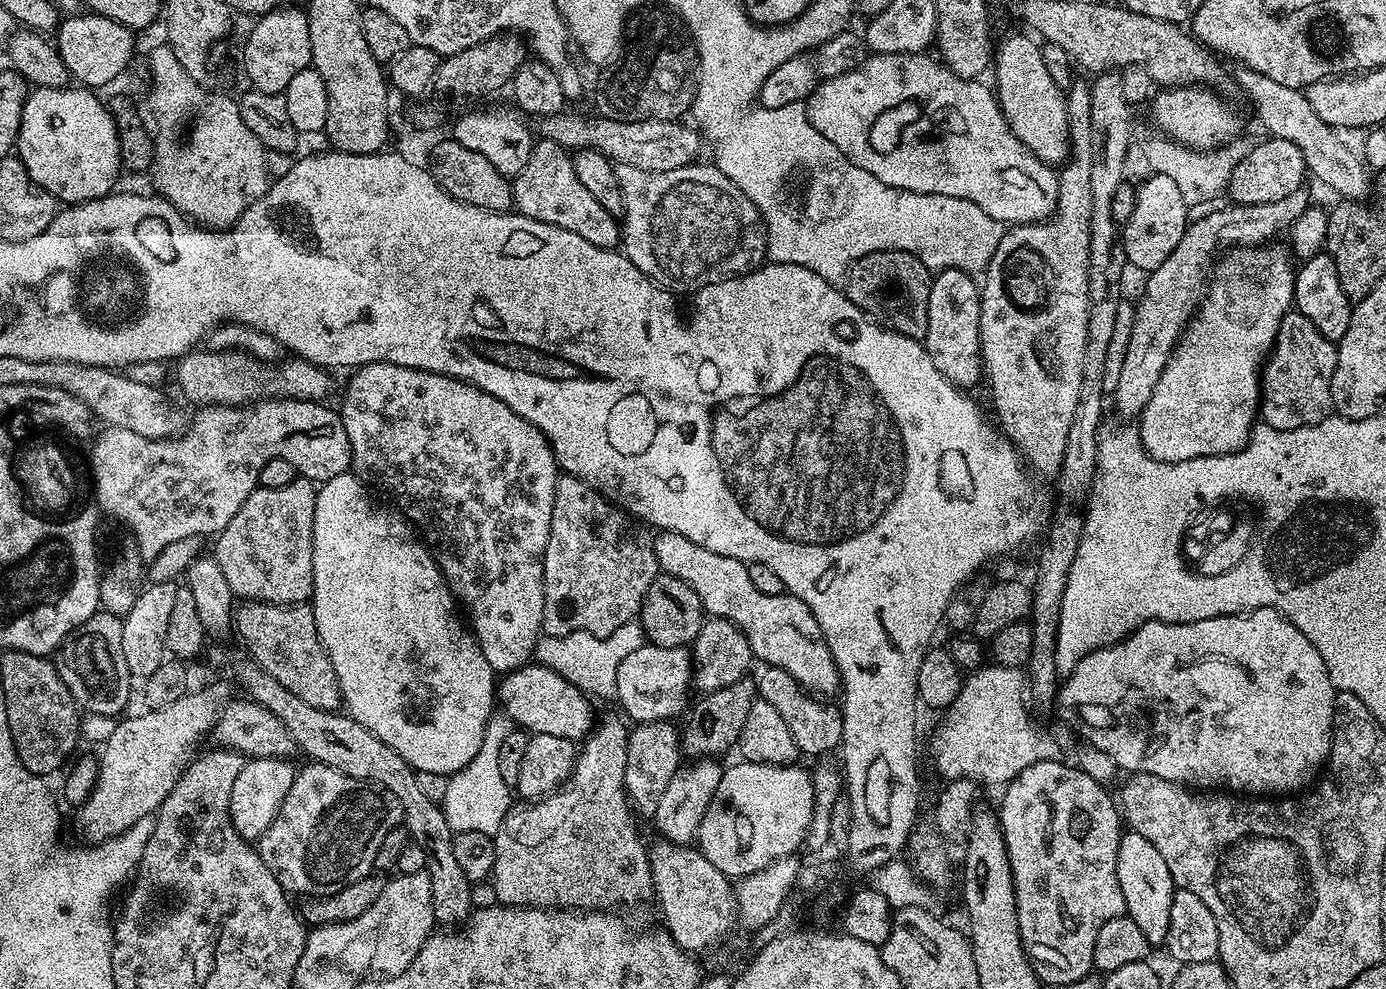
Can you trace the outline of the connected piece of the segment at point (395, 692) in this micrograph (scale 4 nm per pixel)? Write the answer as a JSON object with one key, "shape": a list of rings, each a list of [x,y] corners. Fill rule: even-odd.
{"shape":[[[351,471],[338,474],[338,478],[330,478],[323,481],[316,489],[316,501],[314,502],[314,586],[312,587],[312,595],[310,597],[310,607],[314,614],[314,626],[318,626],[318,634],[324,649],[328,651],[330,662],[334,666],[334,674],[338,674],[338,682],[340,683],[340,695],[343,703],[348,704],[347,711],[352,719],[357,720],[362,726],[366,726],[366,730],[370,730],[378,738],[382,738],[382,742],[386,742],[386,746],[390,746],[393,750],[407,762],[416,772],[429,772],[430,774],[442,774],[450,777],[453,773],[462,770],[470,763],[471,759],[477,754],[479,746],[482,745],[483,730],[488,727],[488,721],[494,715],[494,697],[488,693],[488,675],[493,672],[490,662],[486,662],[486,658],[480,649],[480,641],[476,639],[471,627],[462,619],[461,613],[458,611],[456,597],[449,590],[444,582],[444,576],[440,572],[439,566],[436,565],[436,560],[432,557],[431,552],[422,543],[421,537],[414,531],[413,525],[409,524],[399,511],[393,510],[391,507],[379,508],[374,501],[368,497],[369,489],[366,487],[363,480]]]}

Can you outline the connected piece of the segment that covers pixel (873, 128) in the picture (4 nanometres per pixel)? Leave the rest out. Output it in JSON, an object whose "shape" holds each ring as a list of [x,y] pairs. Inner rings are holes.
{"shape":[[[878,52],[869,55],[859,68],[850,70],[846,74],[821,79],[806,101],[808,117],[814,130],[818,130],[823,136],[830,138],[830,142],[834,142],[834,146],[838,146],[838,150],[842,150],[842,154],[846,154],[846,158],[850,162],[854,162],[854,166],[862,166],[862,170],[866,170],[866,174],[874,174],[874,178],[878,178],[878,182],[882,182],[888,188],[900,188],[903,192],[917,192],[918,194],[942,194],[950,198],[969,200],[974,202],[974,206],[982,206],[982,210],[986,210],[986,214],[990,214],[990,218],[999,220],[1005,226],[1038,224],[1042,220],[1047,220],[1056,211],[1058,182],[1060,181],[1057,169],[1053,165],[1039,160],[1033,152],[1026,150],[1026,146],[1022,146],[1022,142],[1018,142],[1018,138],[1010,130],[1008,119],[1002,114],[1000,101],[997,100],[995,91],[989,85],[987,88],[986,85],[980,84],[984,82],[979,79],[964,80],[961,76],[955,76],[943,62],[936,58],[931,60],[930,57],[931,55],[923,52],[902,54],[901,56]]]}

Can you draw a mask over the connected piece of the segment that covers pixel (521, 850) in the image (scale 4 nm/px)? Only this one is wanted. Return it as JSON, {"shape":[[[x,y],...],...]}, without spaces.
{"shape":[[[608,712],[595,721],[576,753],[576,764],[568,779],[549,796],[535,802],[513,803],[494,835],[494,870],[490,883],[496,903],[513,908],[557,910],[620,910],[623,904],[652,900],[652,871],[648,848],[640,841],[628,814],[630,801],[624,790],[629,725]]]}

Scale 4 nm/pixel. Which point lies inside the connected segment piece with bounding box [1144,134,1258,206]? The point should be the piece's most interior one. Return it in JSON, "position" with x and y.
{"position":[1201,175]}

